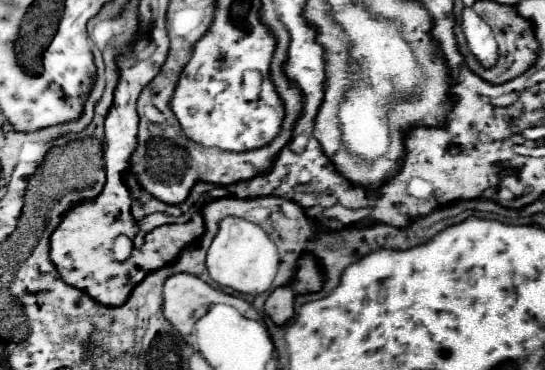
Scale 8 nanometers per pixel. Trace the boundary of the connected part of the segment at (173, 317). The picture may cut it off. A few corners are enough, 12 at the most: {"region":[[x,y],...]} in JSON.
{"region":[[195,275],[165,281],[163,311],[185,337],[211,305],[227,303],[260,320],[239,295],[213,289]]}

